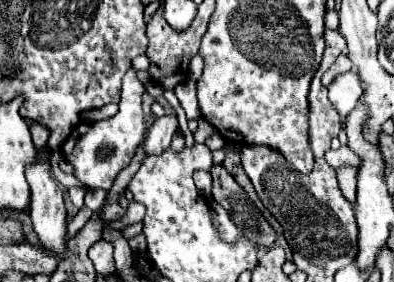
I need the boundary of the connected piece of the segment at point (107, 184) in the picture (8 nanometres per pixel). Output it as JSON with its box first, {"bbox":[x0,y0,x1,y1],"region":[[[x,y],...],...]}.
{"bbox":[63,70,145,190],"region":[[[129,70],[123,78],[119,112],[113,118],[99,122],[81,122],[73,134],[63,144],[63,156],[75,168],[75,176],[85,188],[103,188],[109,190],[117,174],[127,168],[135,156],[137,146],[145,138],[145,112],[143,112],[143,84],[139,82],[135,70]]]}

